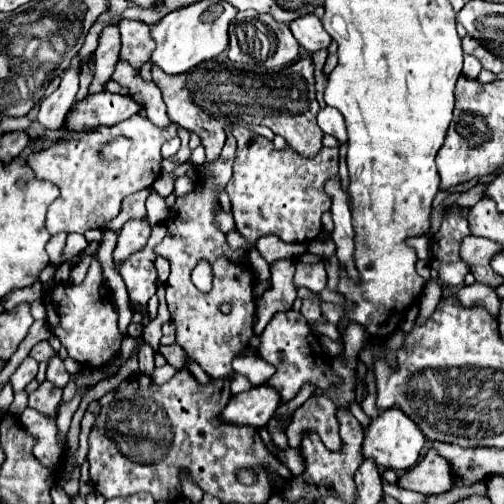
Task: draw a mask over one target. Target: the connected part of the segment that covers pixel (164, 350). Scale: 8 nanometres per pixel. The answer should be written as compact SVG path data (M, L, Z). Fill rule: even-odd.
M160 344L160 348L158 348L158 352L168 360L168 364L172 364L172 366L176 366L176 368L184 368L186 366L186 354L182 352L182 348L178 346L178 344L172 344L172 346L162 346Z

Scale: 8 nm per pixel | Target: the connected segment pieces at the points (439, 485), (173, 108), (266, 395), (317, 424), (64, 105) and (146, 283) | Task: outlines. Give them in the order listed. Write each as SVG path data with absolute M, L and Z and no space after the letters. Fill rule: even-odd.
M428 450L422 462L418 462L412 470L408 470L400 480L398 486L404 490L420 492L420 494L442 494L452 490L456 482L456 474L446 458L442 458L436 450Z
M300 58L286 70L252 68L244 70L216 60L200 64L200 72L184 76L164 76L160 68L152 68L154 84L162 90L172 122L200 136L206 150L206 162L216 162L224 146L224 126L228 122L264 124L280 134L290 148L302 156L312 156L322 148L322 130L316 124L320 110L314 96L314 64L312 58Z
M262 384L234 396L228 402L228 408L224 408L224 420L230 424L252 424L254 428L262 428L274 416L280 402L282 398L276 388Z
M326 396L308 398L292 416L290 426L286 428L290 448L300 448L304 434L316 432L328 450L340 448L336 406Z
M74 56L70 68L62 74L60 88L40 102L38 122L46 130L58 130L64 124L66 114L72 108L74 96L78 92L78 66L80 66L80 60L78 56Z
M160 222L152 228L152 236L146 242L146 246L134 254L130 254L122 264L120 264L120 276L126 282L128 294L130 294L130 304L132 306L142 306L146 308L148 300L156 294L156 268L154 268L154 246L162 242L166 236L166 222Z

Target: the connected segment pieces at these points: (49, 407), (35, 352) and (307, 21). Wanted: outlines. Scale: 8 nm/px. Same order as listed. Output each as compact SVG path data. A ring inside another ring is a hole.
M46 380L32 394L28 394L28 398L30 398L30 402L28 402L30 408L42 412L44 416L46 414L56 416L58 414L58 404L62 400L62 390L56 384Z
M38 342L32 350L30 350L30 358L34 358L36 362L46 362L52 354L56 354L52 350L52 346L48 342Z
M306 14L298 20L292 20L288 26L290 26L294 38L298 40L298 44L310 54L320 48L328 48L328 44L330 44L328 32L322 28L320 20L314 14Z

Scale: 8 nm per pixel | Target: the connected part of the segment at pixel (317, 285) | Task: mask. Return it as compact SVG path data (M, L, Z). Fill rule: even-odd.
M302 254L300 258L296 258L294 286L308 288L310 292L318 294L326 286L324 260L320 256L312 256L312 254Z

